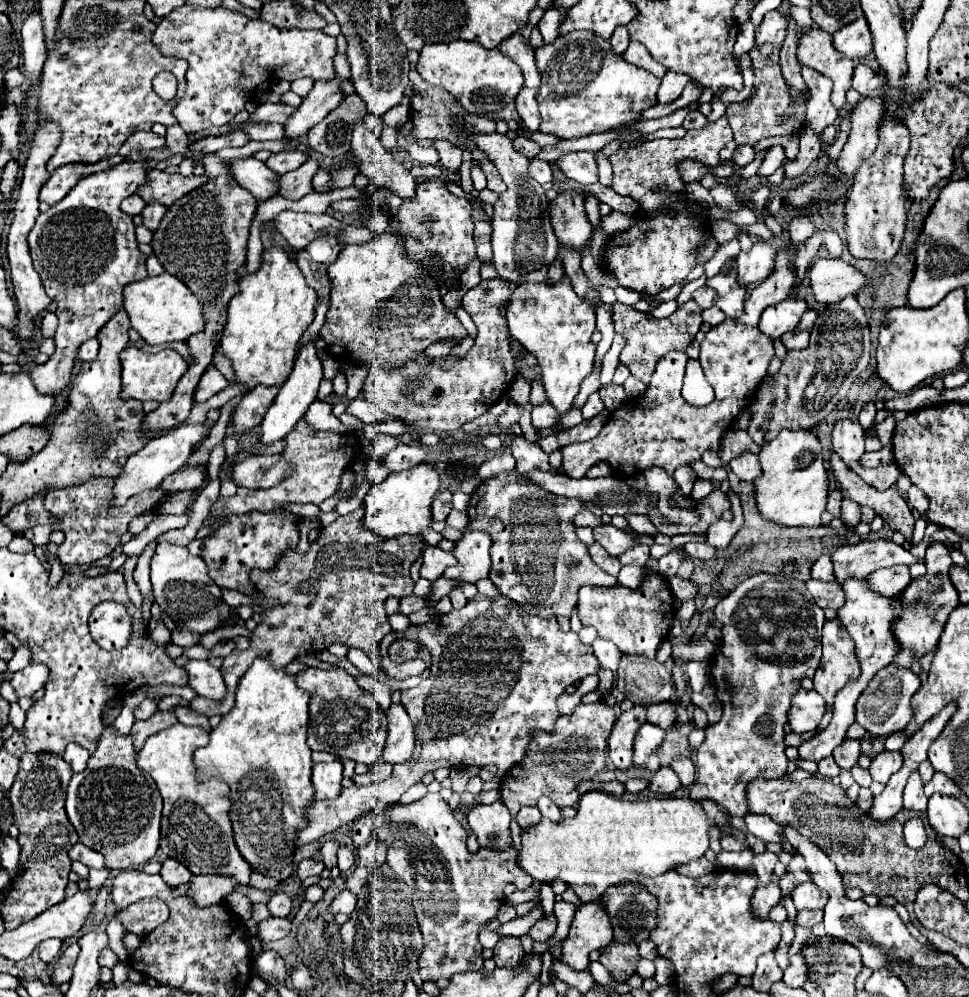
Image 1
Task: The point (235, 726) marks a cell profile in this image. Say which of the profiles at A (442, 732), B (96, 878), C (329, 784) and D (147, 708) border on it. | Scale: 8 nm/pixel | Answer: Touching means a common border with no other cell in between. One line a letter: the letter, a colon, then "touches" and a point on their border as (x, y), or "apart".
A: touches (300, 827)
B: apart
C: touches (312, 782)
D: apart

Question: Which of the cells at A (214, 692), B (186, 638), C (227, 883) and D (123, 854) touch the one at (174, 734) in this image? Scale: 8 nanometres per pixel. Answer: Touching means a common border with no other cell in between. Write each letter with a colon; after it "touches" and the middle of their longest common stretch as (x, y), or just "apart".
A: apart
B: apart
C: touches (217, 873)
D: touches (157, 790)

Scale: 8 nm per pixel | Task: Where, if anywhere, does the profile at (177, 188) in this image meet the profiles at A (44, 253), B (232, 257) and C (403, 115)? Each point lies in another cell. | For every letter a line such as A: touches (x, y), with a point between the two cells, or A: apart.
A: touches (145, 181)
B: touches (190, 190)
C: apart

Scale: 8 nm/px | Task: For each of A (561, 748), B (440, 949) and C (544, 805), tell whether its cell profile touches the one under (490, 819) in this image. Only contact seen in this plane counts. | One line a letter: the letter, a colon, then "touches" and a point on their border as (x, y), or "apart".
A: touches (505, 804)
B: touches (496, 849)
C: apart

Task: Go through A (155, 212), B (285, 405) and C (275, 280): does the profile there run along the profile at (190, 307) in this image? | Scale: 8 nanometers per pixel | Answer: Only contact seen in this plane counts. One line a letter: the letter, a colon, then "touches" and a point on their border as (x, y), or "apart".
A: apart
B: apart
C: apart

